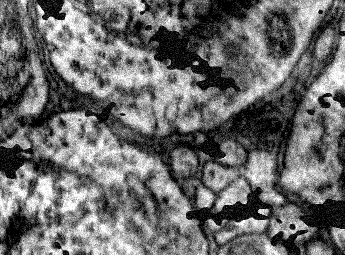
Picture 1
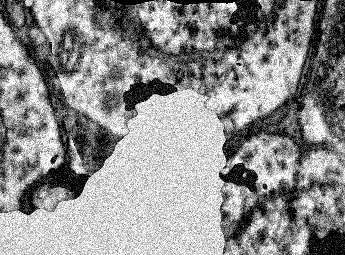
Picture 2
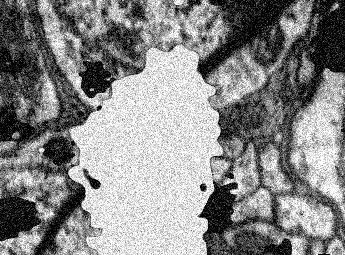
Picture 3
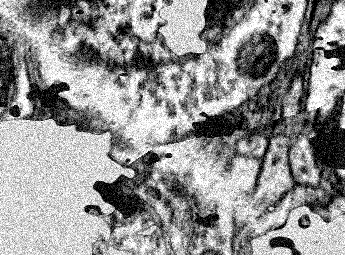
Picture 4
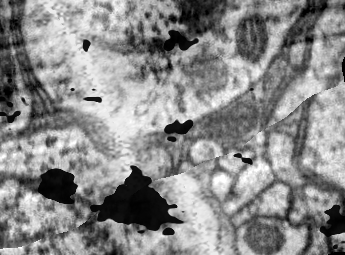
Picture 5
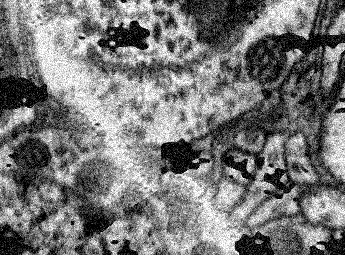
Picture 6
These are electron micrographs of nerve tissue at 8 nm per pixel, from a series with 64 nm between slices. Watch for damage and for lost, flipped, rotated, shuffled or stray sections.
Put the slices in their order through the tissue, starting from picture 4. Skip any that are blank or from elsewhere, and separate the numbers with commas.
4, 6, 3, 5, 1, 2

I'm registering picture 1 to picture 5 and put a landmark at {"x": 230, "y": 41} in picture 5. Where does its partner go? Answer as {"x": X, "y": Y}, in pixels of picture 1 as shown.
{"x": 256, "y": 43}

